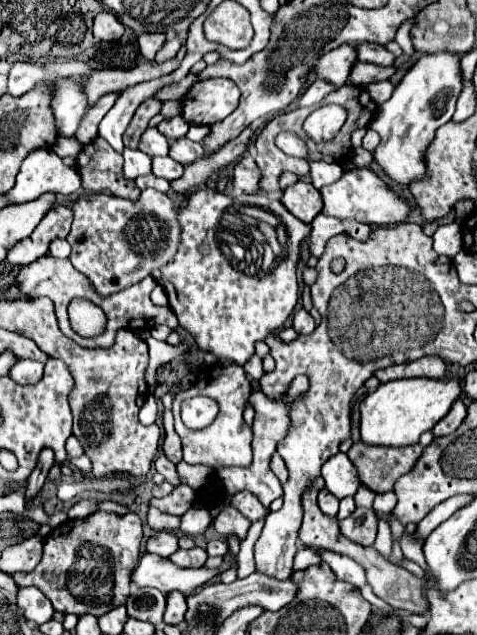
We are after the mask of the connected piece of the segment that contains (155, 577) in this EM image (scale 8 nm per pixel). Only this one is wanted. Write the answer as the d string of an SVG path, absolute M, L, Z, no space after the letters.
M234 548L228 554L228 558L224 560L224 564L220 564L218 568L206 568L206 566L180 568L174 562L170 562L168 558L162 558L156 554L146 554L140 558L136 570L132 572L132 582L136 582L138 586L158 588L164 594L178 590L178 592L190 596L196 590L200 590L204 584L208 584L214 576L232 568L236 556L238 556L238 548Z

